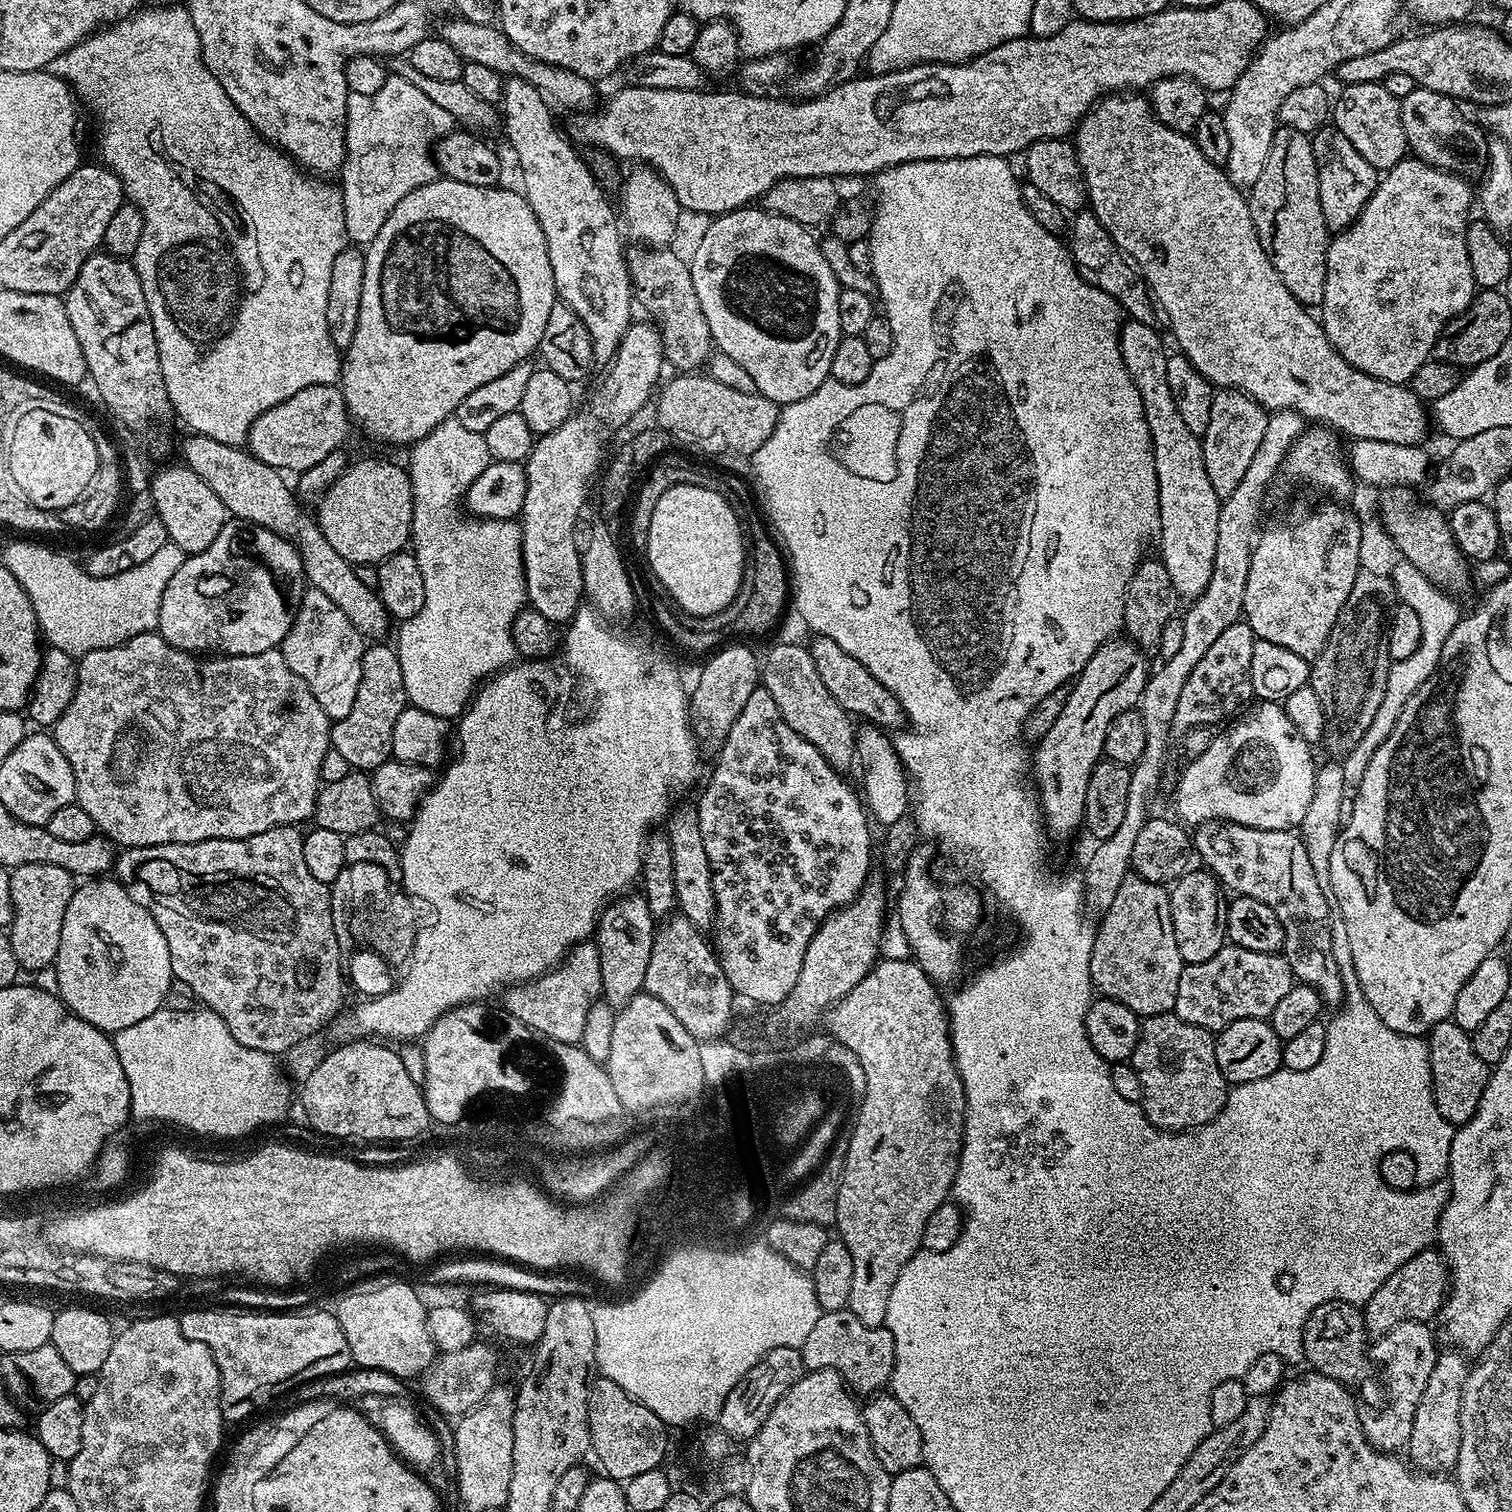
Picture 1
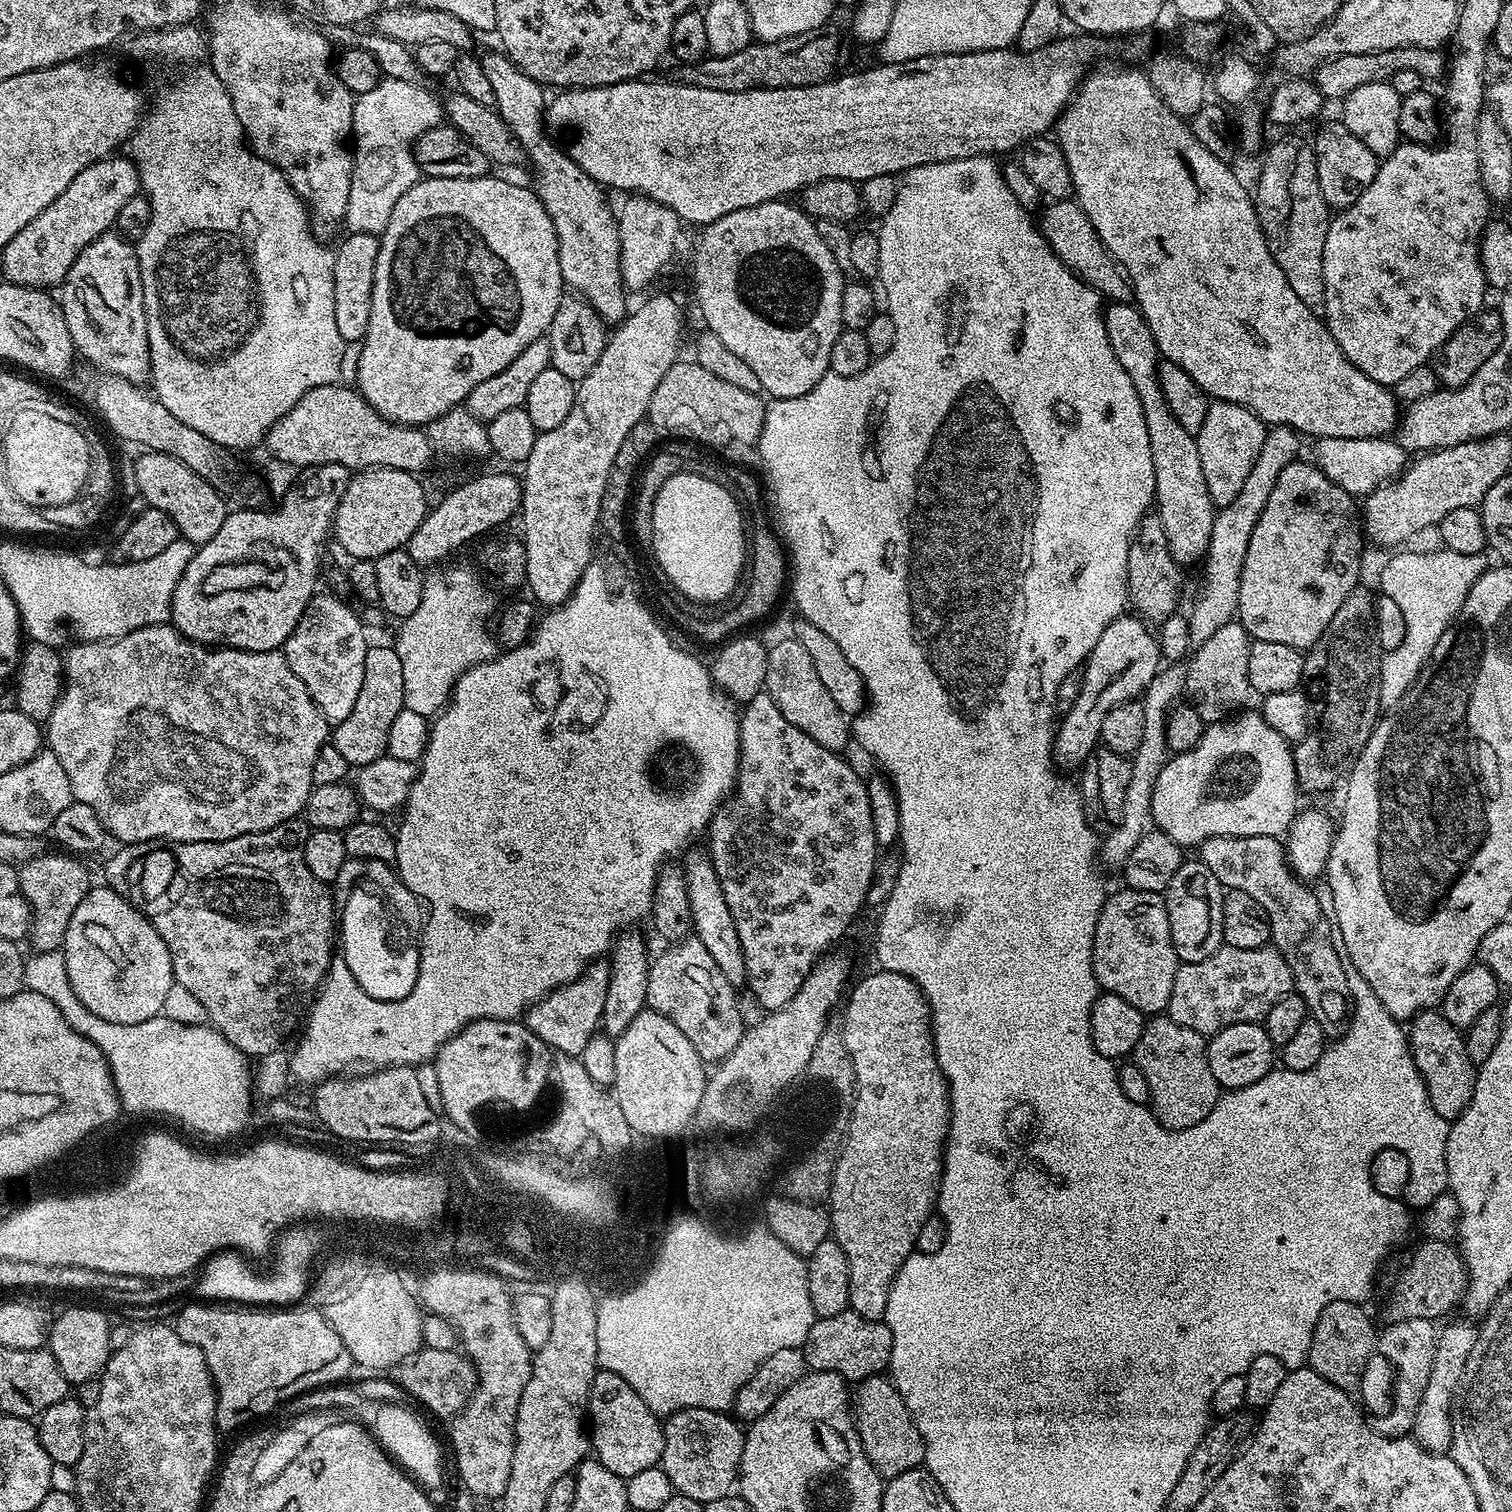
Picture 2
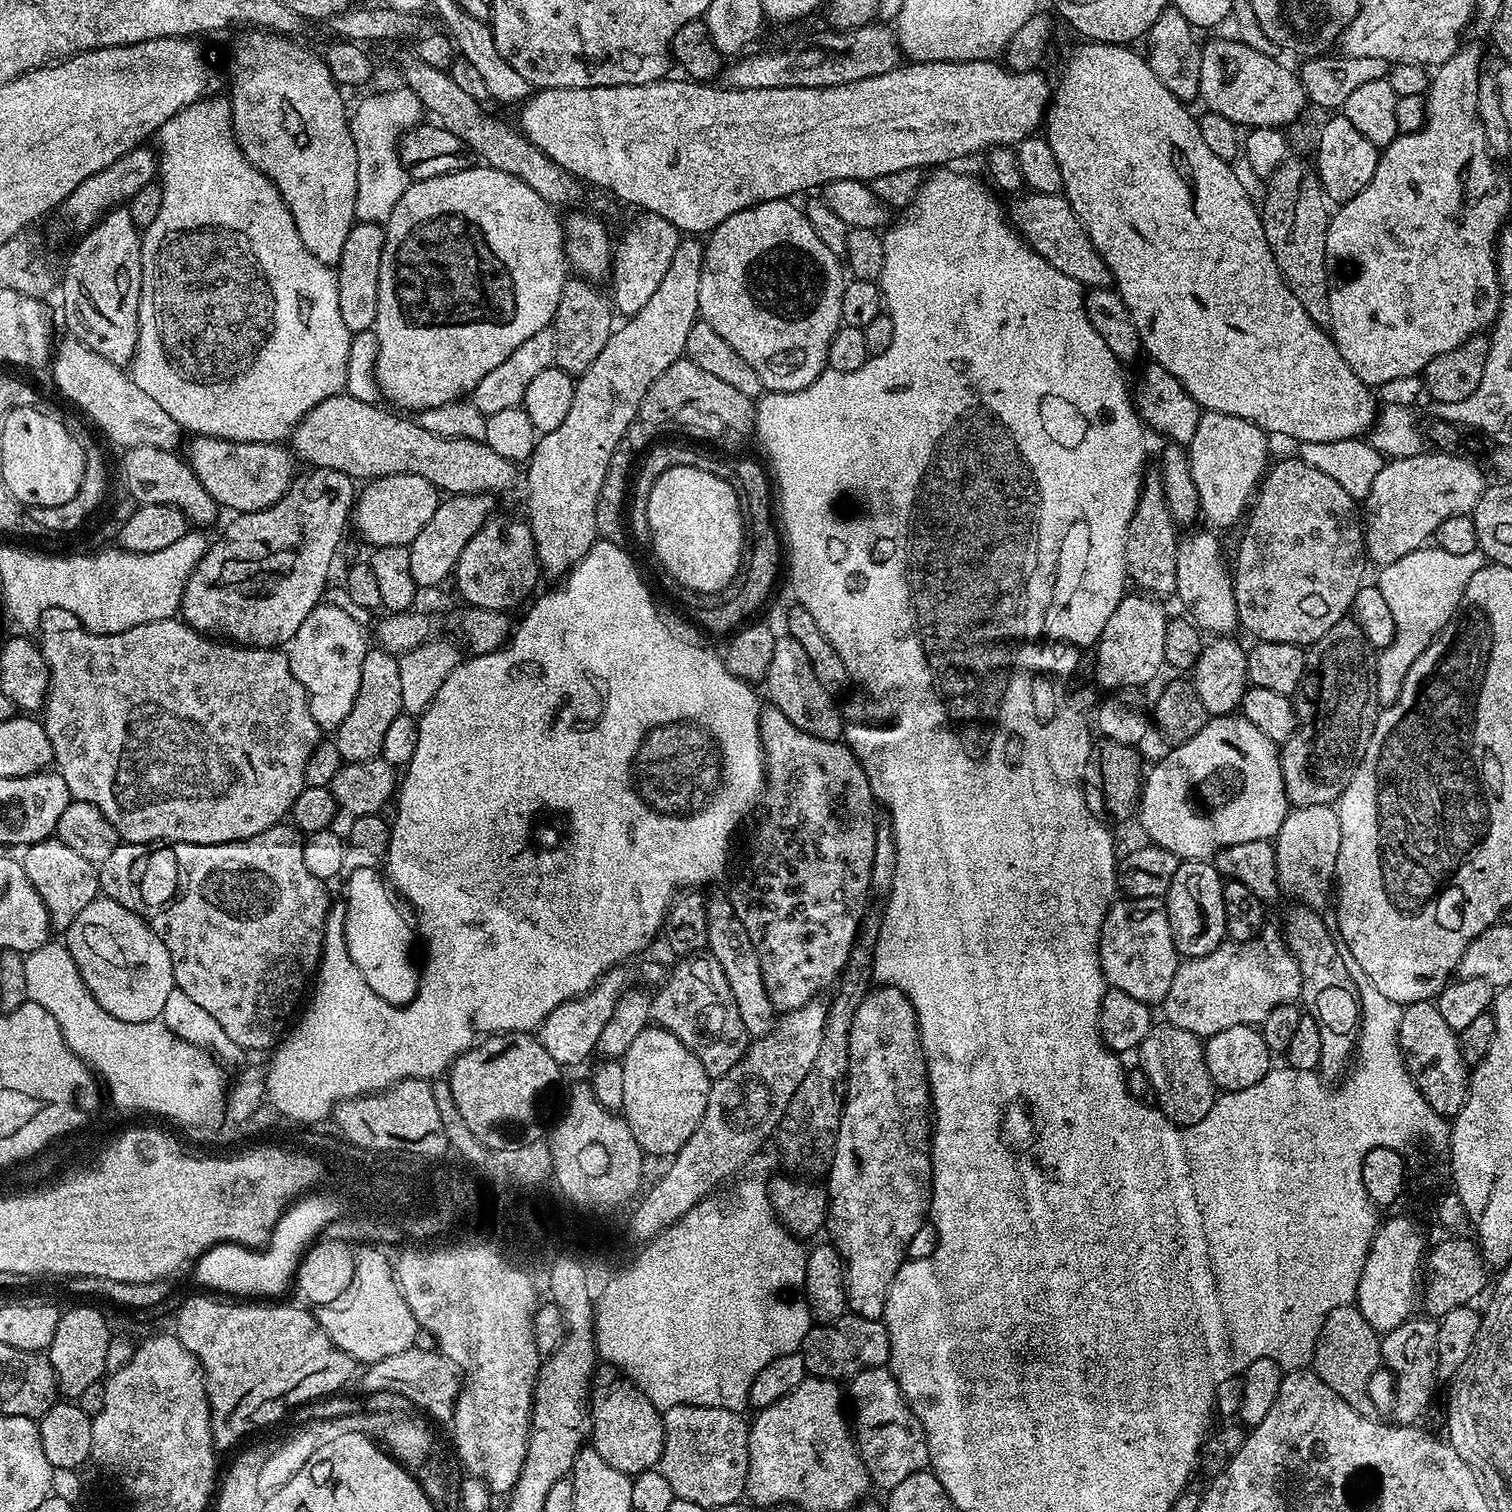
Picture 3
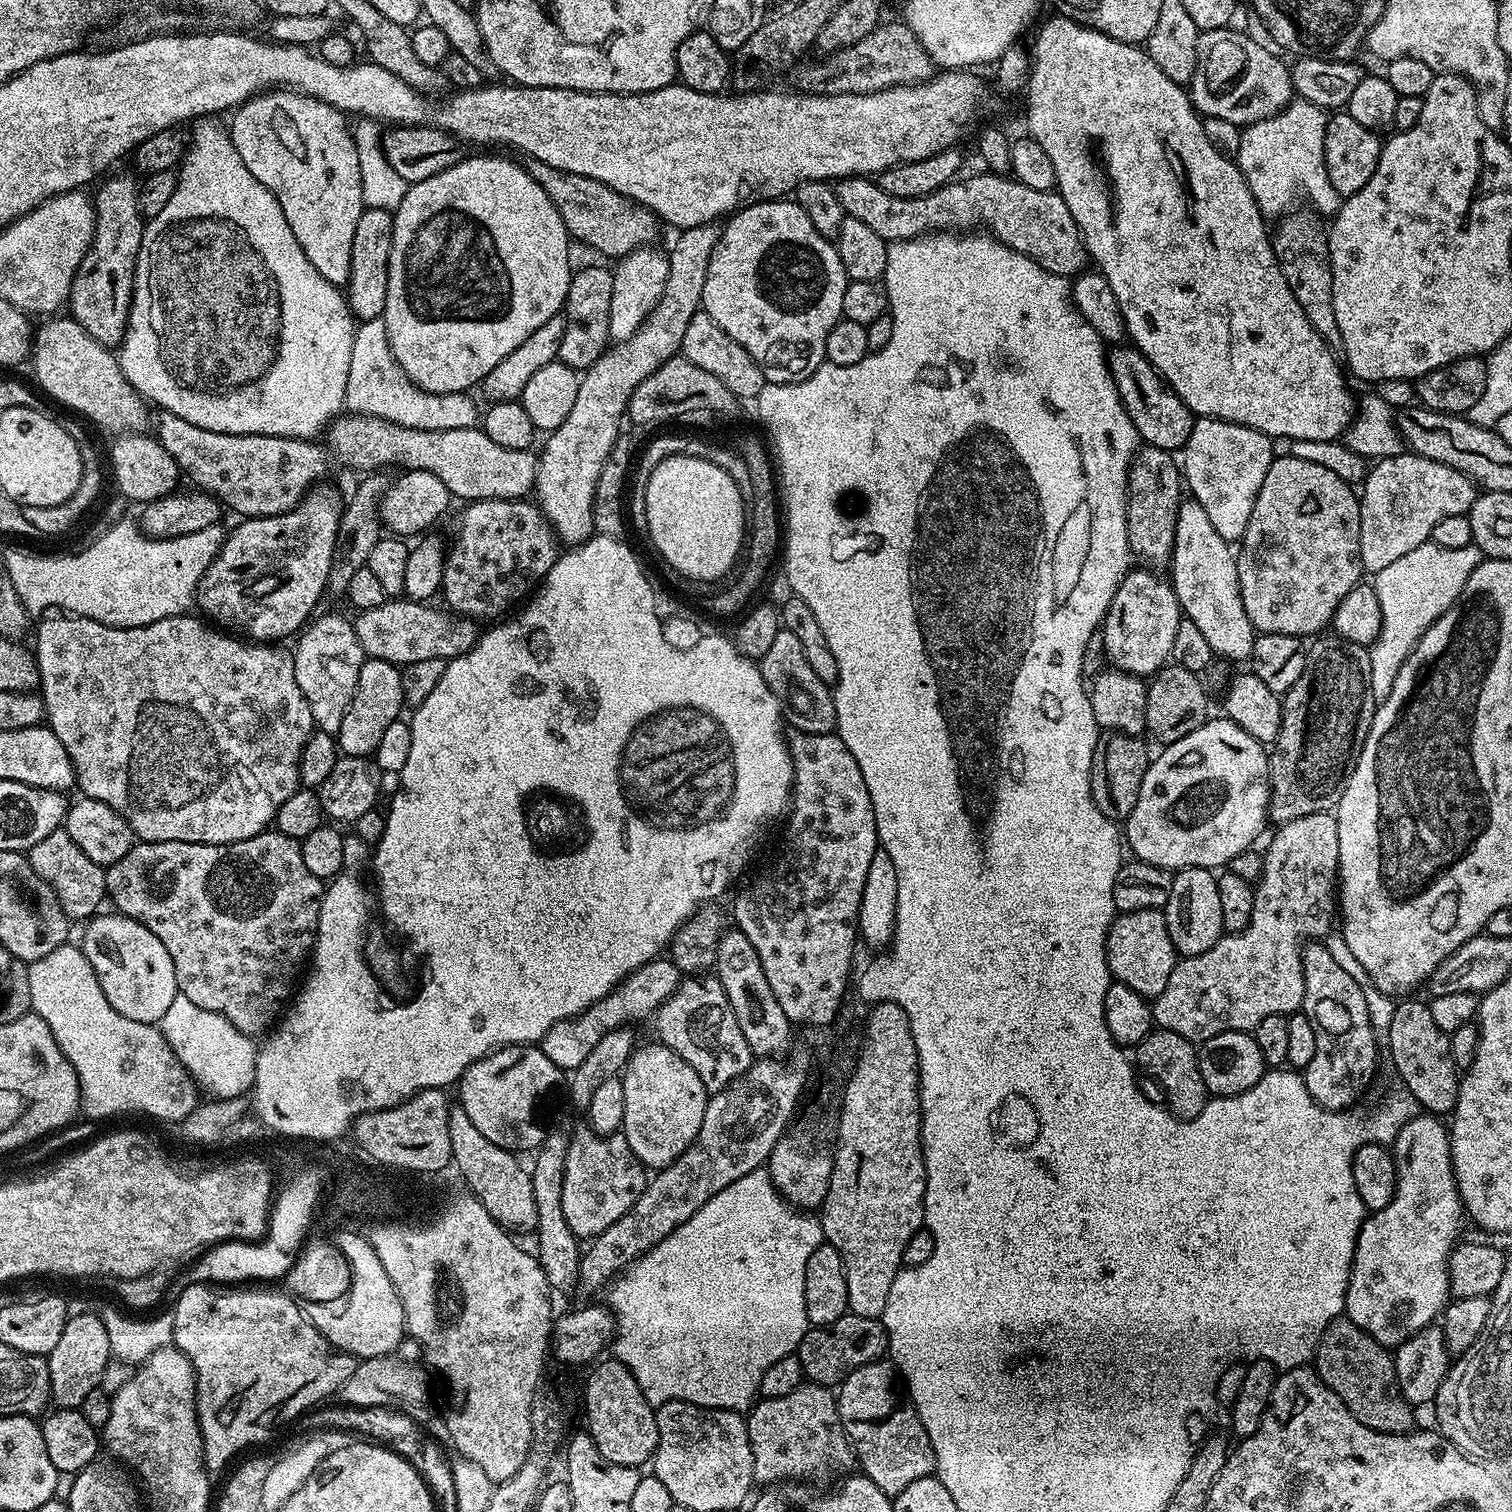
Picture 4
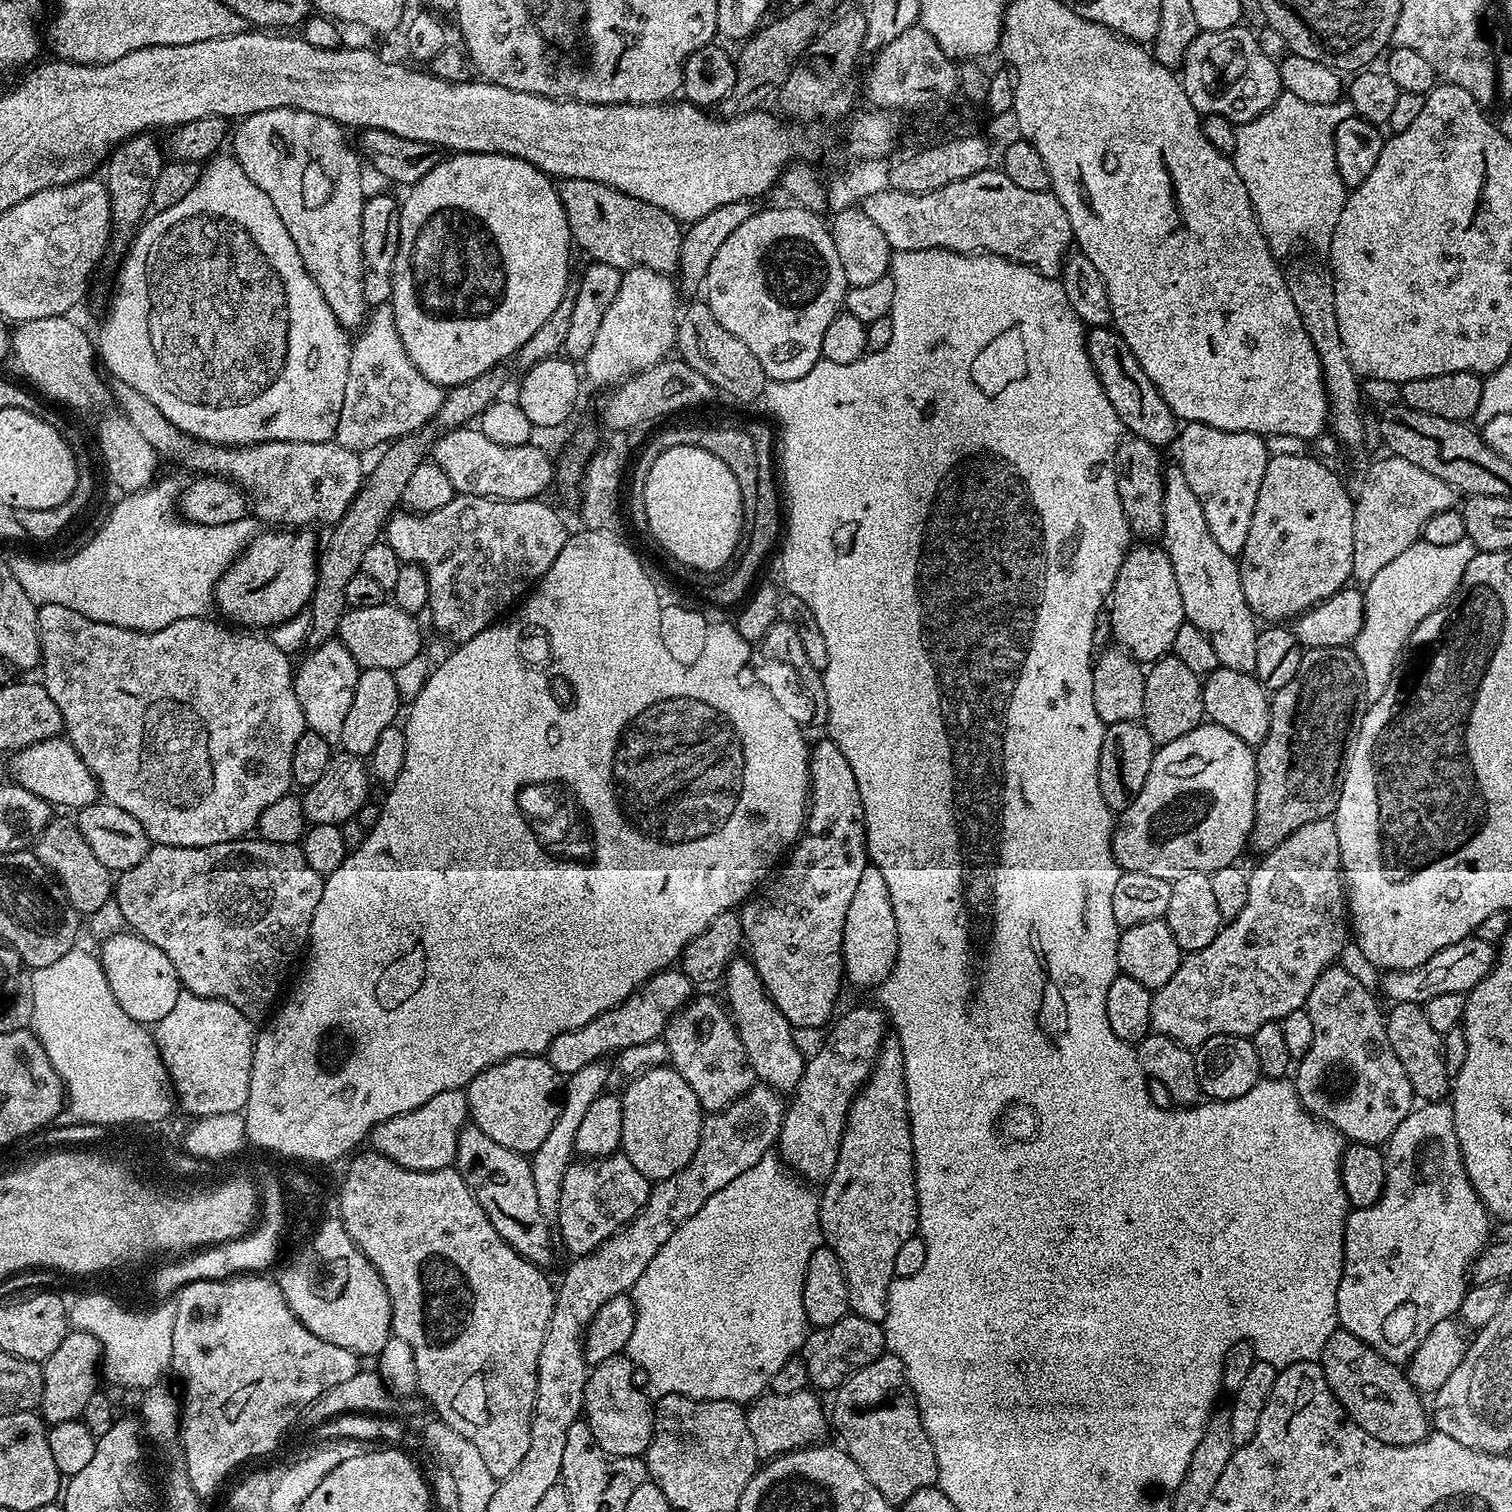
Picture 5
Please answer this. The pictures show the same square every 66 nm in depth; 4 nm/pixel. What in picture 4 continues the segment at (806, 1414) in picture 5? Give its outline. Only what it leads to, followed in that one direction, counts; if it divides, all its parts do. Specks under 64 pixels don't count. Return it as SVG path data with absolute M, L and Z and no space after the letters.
M801 1383L800 1387L782 1398L761 1399L747 1413L746 1419L757 1485L771 1486L812 1478L808 1476L823 1468L848 1468L851 1464L853 1467L854 1453L840 1424L836 1396L831 1387Z

